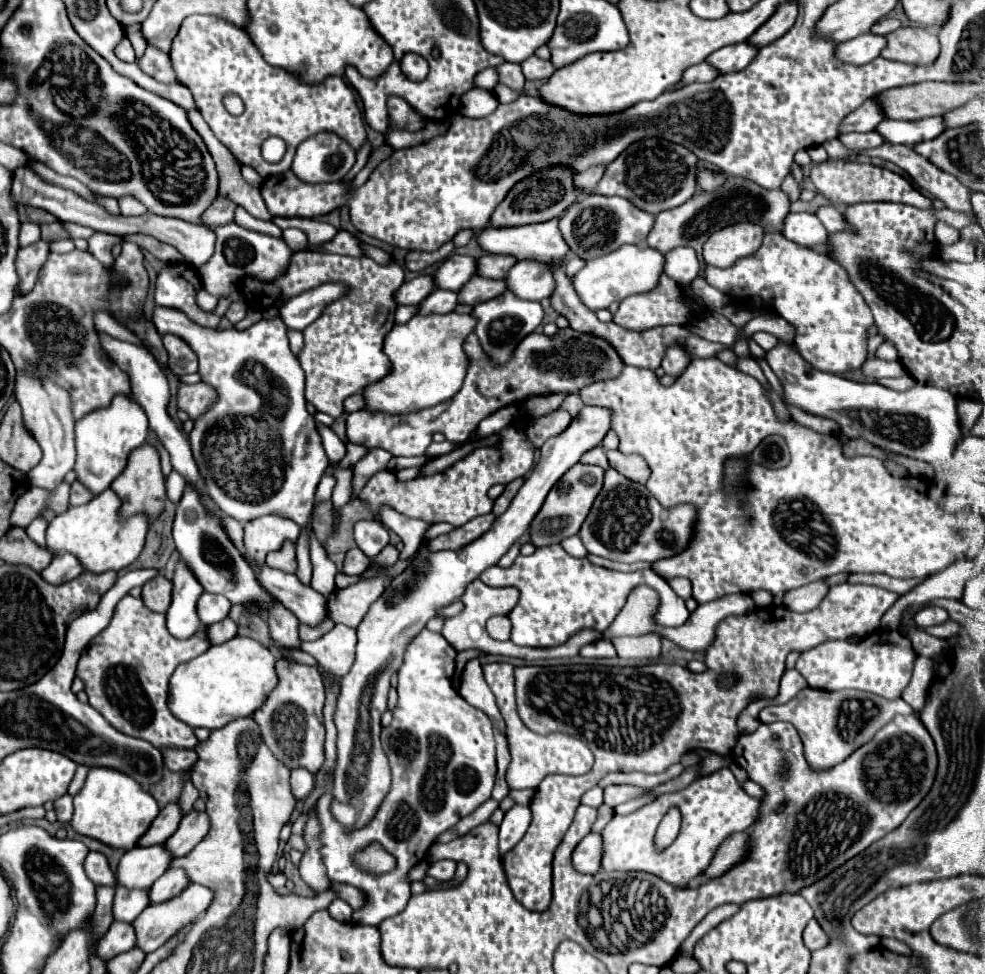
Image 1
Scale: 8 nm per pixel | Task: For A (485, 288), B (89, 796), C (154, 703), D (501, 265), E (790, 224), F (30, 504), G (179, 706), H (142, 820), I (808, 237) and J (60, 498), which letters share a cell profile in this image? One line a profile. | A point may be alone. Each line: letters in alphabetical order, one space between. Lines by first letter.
A
B H
C
D
E I
F J
G

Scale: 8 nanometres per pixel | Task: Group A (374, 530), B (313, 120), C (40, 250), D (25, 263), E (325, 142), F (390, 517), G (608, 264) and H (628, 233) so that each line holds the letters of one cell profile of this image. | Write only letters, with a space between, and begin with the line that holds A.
A
B
C D
E
F
G
H

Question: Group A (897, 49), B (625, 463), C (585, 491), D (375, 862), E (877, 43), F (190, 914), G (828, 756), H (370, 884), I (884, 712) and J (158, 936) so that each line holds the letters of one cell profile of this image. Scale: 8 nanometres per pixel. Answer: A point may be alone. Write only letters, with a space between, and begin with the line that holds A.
A
B
C
D
E
F J
G I
H

